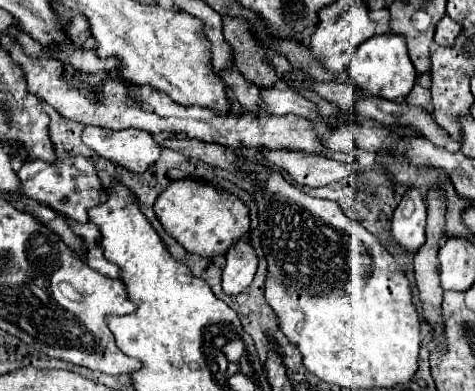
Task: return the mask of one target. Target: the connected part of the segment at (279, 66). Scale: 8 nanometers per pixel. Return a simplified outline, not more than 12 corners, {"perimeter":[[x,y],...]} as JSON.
{"perimeter":[[224,17],[238,71],[274,87],[292,71],[286,57],[256,43],[246,21]]}

